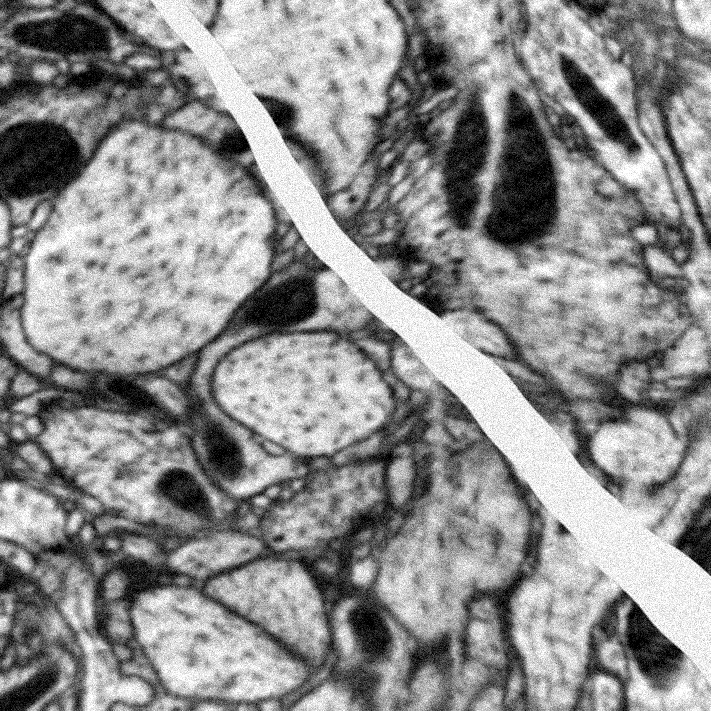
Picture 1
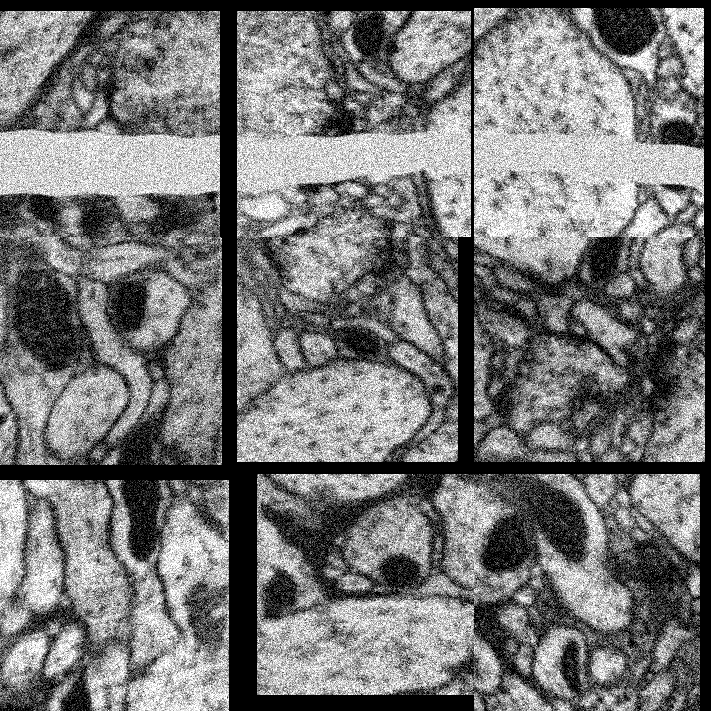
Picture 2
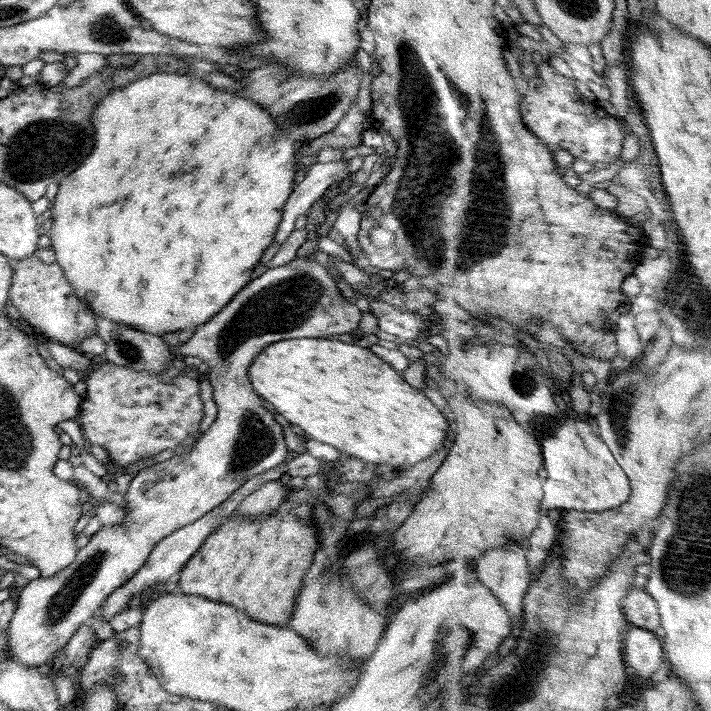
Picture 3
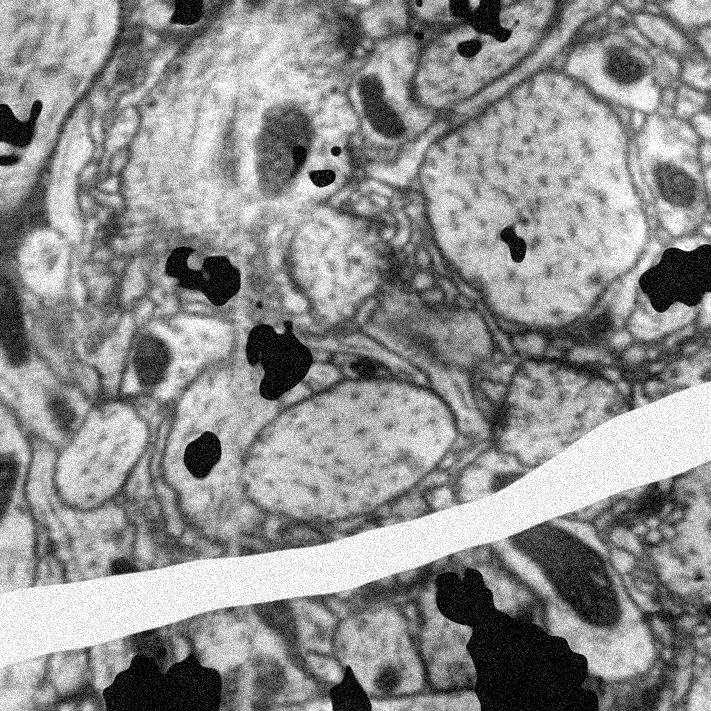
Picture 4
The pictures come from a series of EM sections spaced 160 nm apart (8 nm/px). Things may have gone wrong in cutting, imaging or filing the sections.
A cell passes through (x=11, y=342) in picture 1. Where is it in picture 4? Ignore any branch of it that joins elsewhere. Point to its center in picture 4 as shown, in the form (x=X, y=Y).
(x=651, y=322)

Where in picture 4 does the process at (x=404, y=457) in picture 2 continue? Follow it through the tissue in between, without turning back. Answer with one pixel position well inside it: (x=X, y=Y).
(x=441, y=500)

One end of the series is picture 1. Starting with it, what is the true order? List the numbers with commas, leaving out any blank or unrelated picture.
1, 3, 4, 2

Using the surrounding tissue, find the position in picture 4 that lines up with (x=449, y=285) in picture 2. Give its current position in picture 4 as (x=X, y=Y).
(x=465, y=311)

